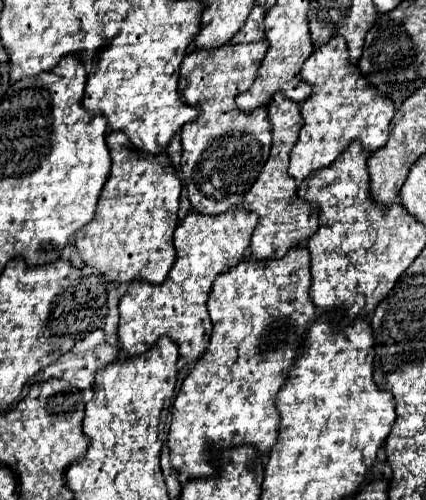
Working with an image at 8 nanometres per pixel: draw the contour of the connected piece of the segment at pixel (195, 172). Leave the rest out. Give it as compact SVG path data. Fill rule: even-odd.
M257 41L249 45L223 45L219 49L191 49L181 65L181 93L189 105L199 111L195 121L181 129L183 157L181 171L187 185L189 201L195 211L207 215L225 213L235 203L241 205L247 189L255 183L271 149L271 123L267 109L253 115L241 115L233 99L247 91L265 57L269 43ZM253 119L253 131L249 131Z

